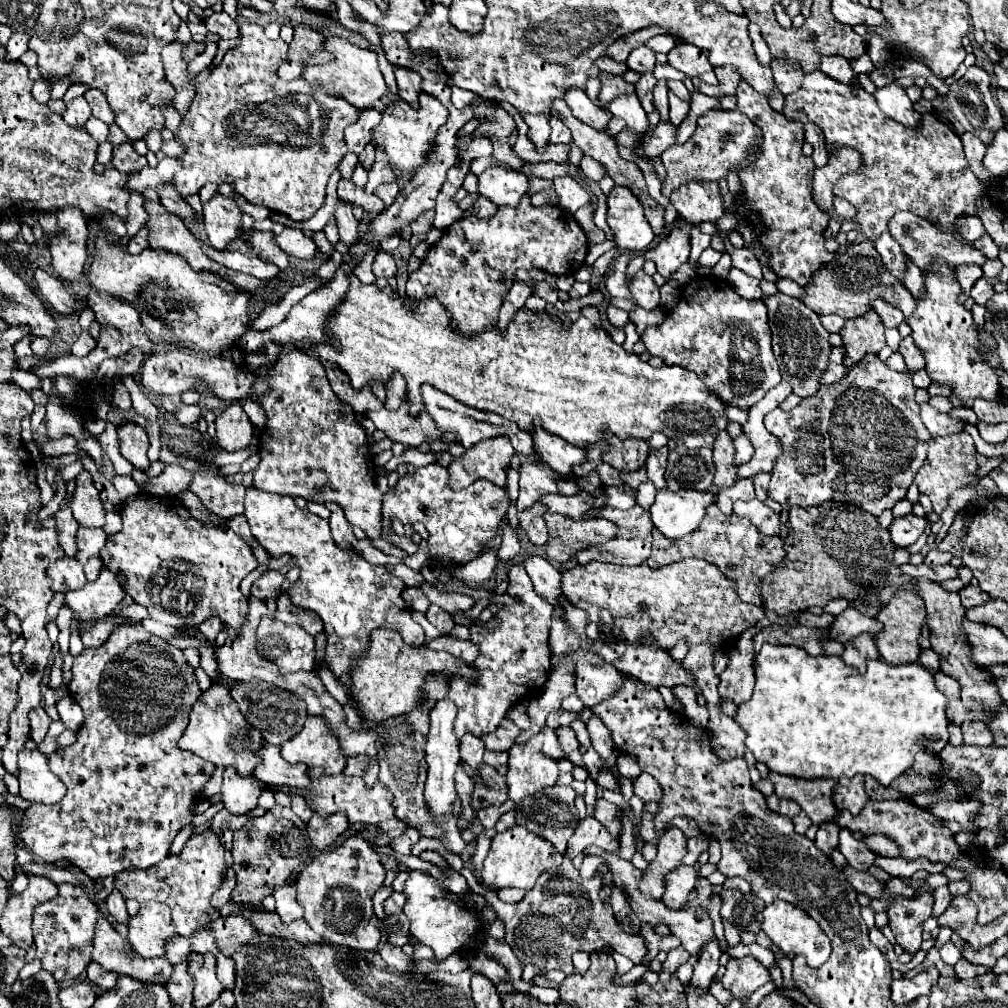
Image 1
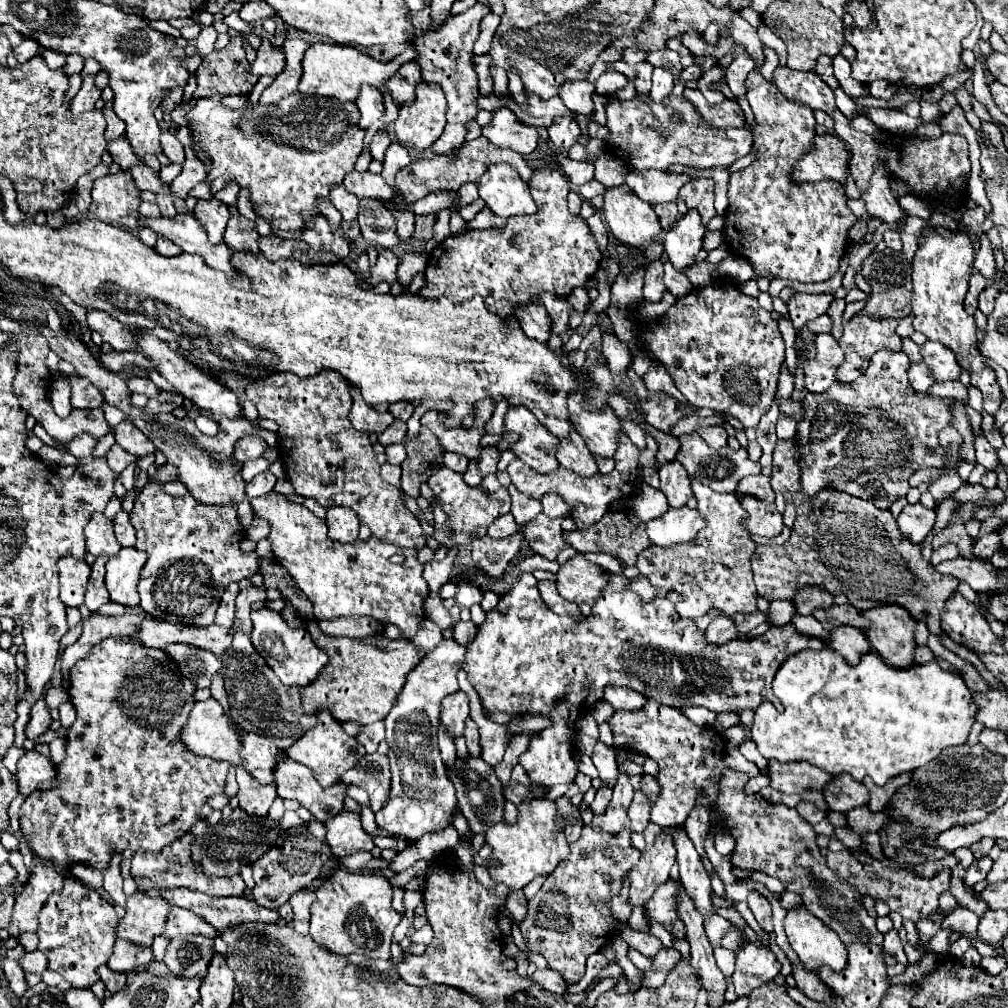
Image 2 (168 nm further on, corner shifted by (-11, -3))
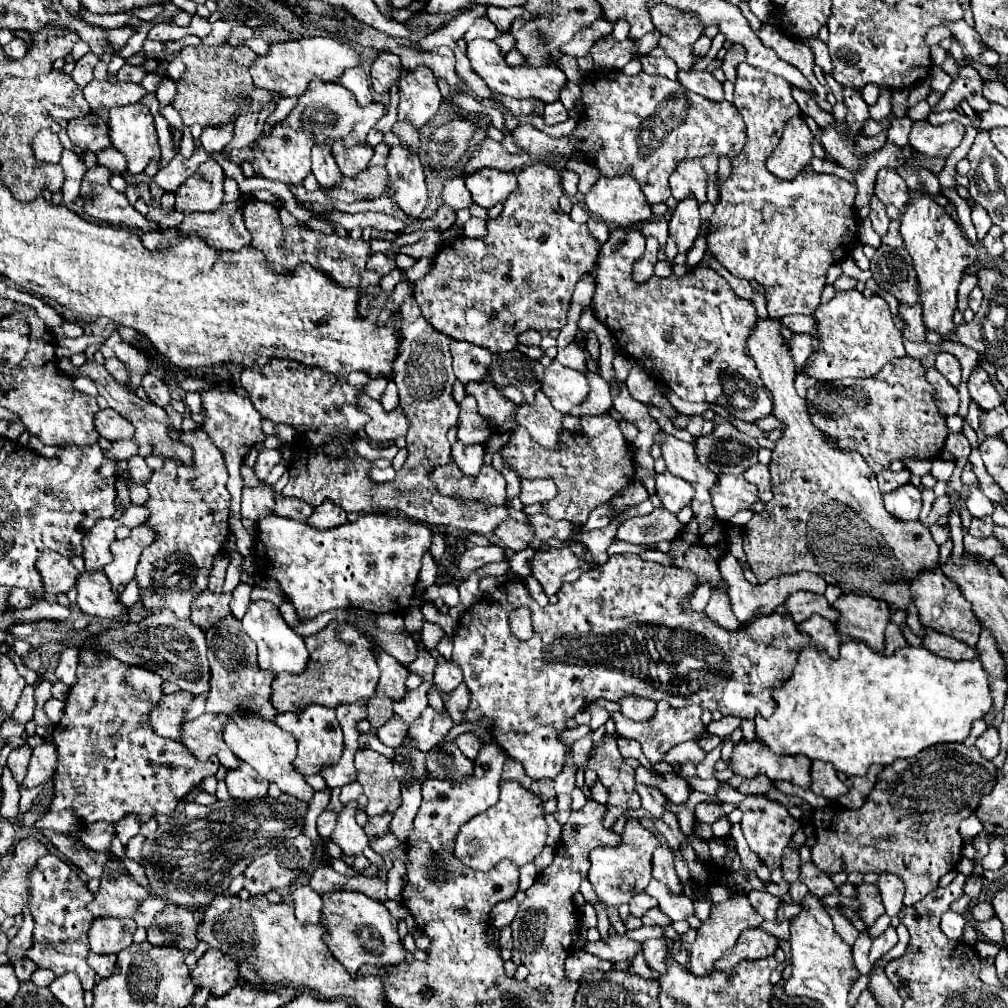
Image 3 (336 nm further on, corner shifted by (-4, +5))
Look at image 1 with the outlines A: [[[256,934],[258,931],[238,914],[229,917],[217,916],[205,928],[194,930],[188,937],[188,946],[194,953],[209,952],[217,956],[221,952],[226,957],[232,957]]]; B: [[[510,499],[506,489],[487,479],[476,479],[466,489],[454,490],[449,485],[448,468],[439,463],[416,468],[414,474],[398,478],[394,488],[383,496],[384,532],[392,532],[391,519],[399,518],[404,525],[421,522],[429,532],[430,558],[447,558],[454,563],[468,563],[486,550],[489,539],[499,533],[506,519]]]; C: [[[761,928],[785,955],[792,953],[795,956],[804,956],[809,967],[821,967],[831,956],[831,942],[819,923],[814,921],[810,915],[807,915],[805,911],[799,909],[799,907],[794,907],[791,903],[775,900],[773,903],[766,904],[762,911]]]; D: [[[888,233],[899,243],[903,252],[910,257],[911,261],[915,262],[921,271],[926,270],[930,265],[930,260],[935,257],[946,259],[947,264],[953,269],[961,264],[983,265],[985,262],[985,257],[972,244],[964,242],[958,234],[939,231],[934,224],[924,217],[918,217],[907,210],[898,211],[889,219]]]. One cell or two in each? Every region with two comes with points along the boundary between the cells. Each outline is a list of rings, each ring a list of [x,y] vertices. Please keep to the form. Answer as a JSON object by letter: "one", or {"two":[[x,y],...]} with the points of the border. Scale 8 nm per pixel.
{"A":"one","B":"one","C":"one","D":"one"}

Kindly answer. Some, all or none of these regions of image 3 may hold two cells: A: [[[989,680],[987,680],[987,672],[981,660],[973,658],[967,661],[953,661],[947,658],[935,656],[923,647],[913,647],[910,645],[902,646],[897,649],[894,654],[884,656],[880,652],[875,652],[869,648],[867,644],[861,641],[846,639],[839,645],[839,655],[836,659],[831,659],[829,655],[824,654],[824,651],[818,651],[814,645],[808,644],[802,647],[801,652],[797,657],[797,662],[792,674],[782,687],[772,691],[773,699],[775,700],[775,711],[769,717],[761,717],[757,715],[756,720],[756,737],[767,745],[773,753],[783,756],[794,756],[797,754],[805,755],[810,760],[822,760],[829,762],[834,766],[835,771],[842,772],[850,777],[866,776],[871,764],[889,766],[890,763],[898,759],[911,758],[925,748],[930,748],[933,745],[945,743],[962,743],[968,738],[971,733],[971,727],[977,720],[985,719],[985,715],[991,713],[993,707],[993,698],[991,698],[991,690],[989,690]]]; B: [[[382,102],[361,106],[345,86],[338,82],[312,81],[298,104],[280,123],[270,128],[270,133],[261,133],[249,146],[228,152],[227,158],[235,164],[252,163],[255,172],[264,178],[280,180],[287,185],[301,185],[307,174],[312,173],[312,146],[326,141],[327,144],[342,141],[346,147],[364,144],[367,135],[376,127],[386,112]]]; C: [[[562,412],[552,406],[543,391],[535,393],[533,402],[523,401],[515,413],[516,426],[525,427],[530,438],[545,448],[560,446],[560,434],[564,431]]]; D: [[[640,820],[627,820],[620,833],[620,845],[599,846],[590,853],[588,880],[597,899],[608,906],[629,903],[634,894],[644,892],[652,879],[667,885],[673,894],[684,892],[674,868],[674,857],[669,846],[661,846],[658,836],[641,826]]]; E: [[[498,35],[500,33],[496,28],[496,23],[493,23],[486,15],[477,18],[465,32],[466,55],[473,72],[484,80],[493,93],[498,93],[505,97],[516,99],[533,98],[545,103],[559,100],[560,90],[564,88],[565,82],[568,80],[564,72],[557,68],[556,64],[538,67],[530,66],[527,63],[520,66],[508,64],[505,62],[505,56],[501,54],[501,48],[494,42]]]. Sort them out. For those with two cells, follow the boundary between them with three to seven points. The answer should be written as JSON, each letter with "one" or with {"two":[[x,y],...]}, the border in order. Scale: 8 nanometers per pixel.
{"A":"one","B":"one","C":"one","D":{"two":[[659,844],[652,851],[650,862],[652,878]]},"E":{"two":[[493,41],[476,37],[466,42]]}}

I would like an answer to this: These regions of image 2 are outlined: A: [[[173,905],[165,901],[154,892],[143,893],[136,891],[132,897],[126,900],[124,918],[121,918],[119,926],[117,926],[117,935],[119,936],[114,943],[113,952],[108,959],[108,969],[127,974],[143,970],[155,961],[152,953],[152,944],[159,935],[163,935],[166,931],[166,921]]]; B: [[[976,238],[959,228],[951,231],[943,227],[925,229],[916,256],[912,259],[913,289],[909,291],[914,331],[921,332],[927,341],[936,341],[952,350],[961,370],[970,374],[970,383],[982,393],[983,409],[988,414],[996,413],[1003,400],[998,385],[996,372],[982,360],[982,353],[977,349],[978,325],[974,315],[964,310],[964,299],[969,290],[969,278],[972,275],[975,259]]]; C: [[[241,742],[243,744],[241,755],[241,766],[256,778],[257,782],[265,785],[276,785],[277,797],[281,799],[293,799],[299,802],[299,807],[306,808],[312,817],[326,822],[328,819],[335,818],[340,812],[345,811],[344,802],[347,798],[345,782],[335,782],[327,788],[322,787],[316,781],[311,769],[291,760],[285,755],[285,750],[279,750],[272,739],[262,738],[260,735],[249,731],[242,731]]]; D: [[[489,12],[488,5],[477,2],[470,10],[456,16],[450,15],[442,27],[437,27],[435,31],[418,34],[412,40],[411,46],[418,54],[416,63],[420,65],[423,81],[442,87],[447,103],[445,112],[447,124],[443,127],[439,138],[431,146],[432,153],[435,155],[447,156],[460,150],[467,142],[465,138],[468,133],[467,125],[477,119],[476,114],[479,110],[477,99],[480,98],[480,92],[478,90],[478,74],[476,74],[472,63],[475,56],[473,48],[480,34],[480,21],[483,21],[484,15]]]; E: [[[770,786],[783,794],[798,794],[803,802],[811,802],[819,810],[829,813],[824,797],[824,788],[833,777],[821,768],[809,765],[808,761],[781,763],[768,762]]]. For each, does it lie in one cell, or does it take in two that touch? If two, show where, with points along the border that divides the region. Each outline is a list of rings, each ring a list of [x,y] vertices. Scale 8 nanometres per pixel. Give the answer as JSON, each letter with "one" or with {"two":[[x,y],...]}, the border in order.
{"A":{"two":[[118,937],[134,941],[138,945],[144,945],[150,949]]},"B":"one","C":{"two":[[284,755],[276,761],[272,769],[275,784]]},"D":"one","E":"one"}

